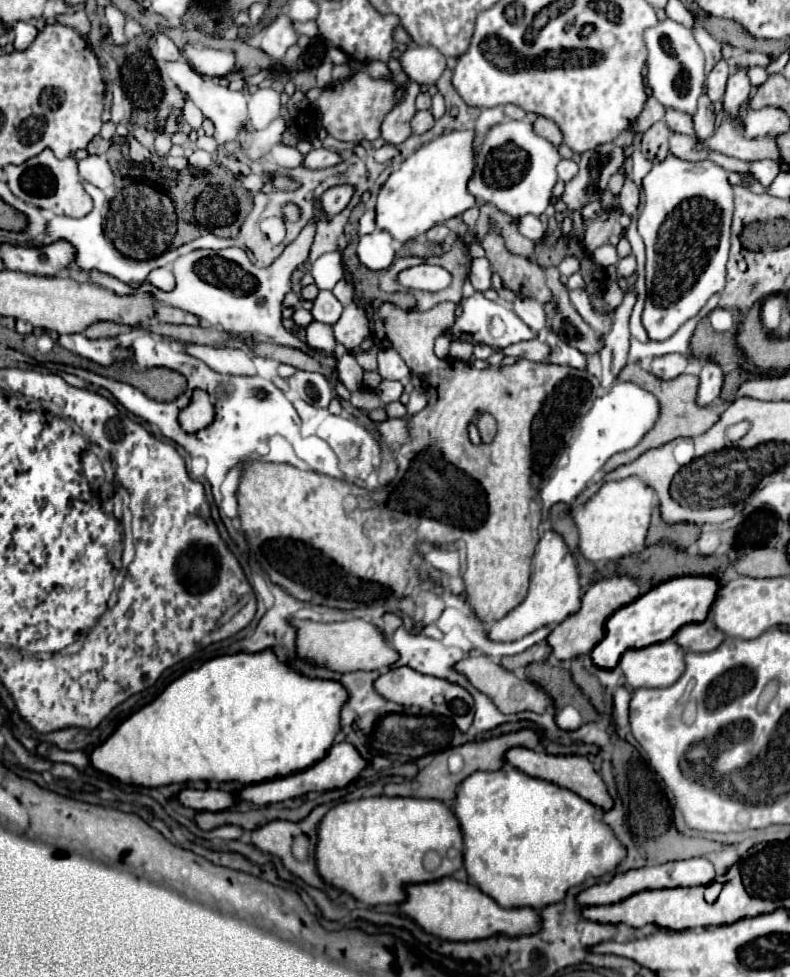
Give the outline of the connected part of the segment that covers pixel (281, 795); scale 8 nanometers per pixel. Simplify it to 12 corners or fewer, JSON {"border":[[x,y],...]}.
{"border":[[349,742],[291,776],[243,786],[263,806],[349,784],[367,766]]}

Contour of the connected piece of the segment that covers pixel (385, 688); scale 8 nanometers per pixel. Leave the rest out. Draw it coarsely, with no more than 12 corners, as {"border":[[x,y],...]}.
{"border":[[387,668],[375,690],[391,702],[435,710],[433,696],[447,704],[467,700],[457,684],[411,668]]}

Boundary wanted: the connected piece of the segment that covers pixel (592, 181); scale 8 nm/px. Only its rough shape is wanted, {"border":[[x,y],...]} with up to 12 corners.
{"border":[[623,148],[583,152],[561,202],[573,212],[601,198]]}

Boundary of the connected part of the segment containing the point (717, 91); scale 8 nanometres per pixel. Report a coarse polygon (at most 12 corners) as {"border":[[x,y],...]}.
{"border":[[725,60],[707,76],[707,96],[713,102],[723,98],[729,64]]}

